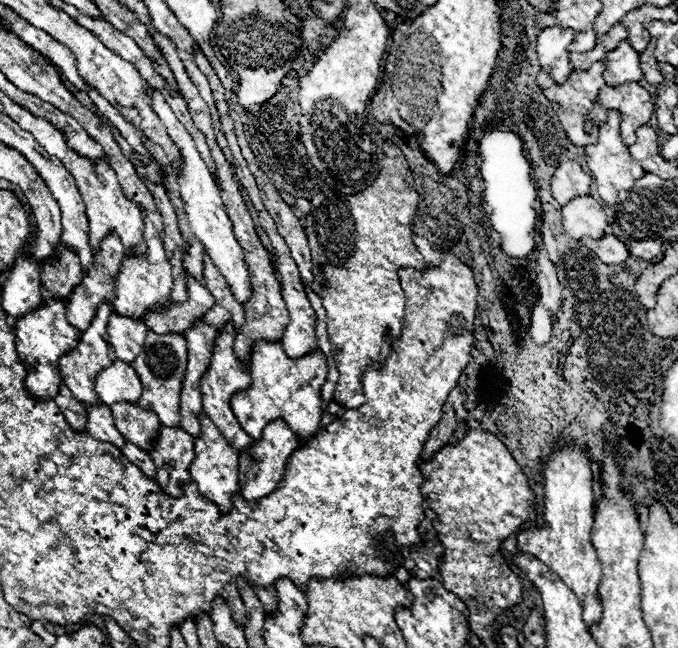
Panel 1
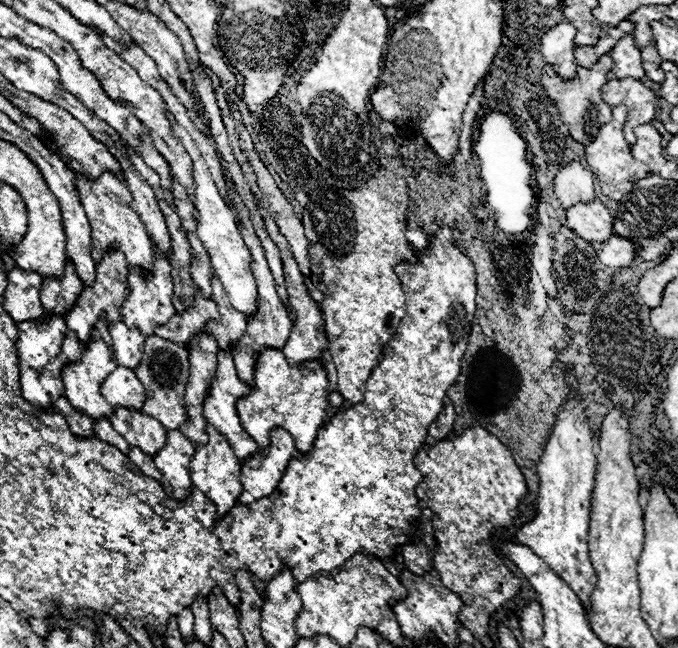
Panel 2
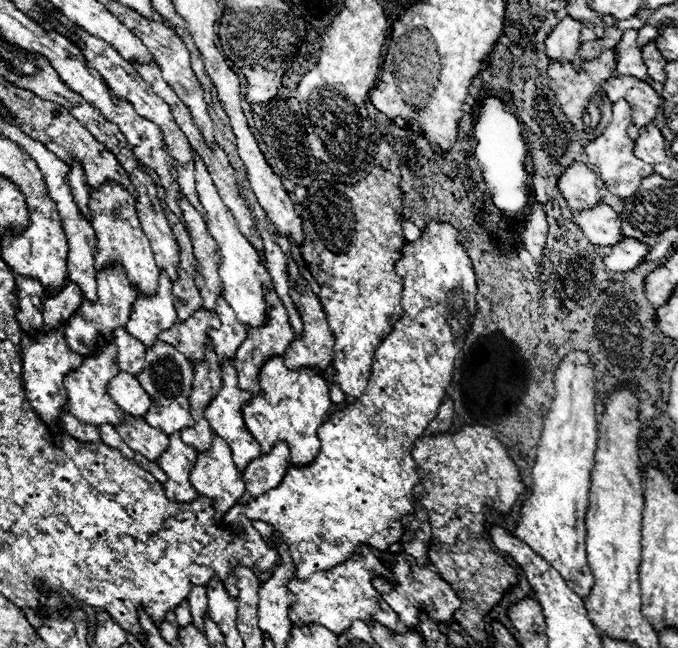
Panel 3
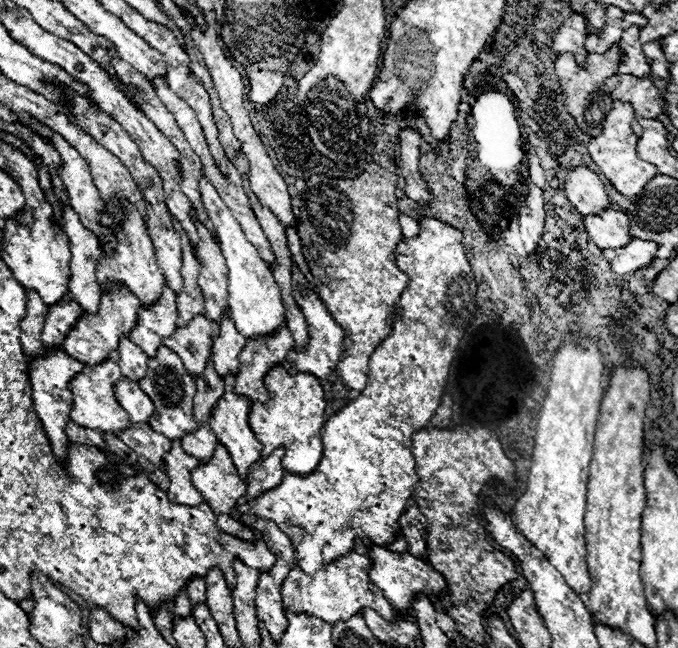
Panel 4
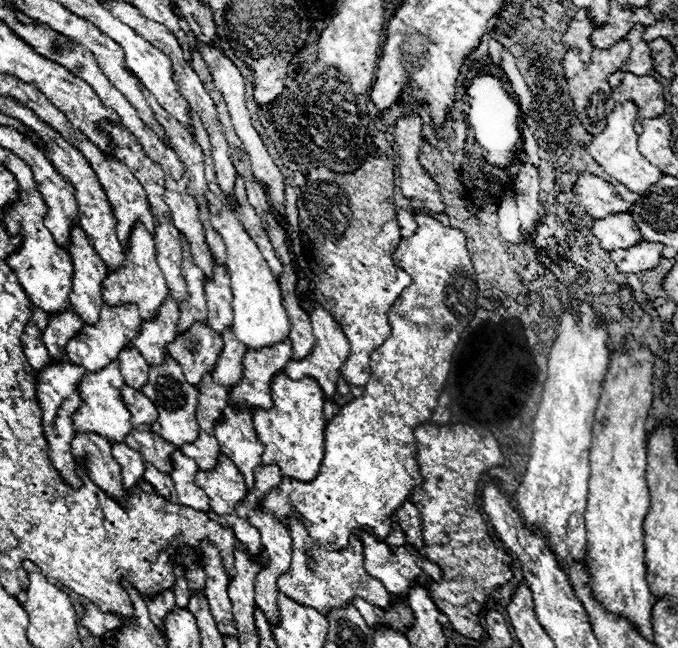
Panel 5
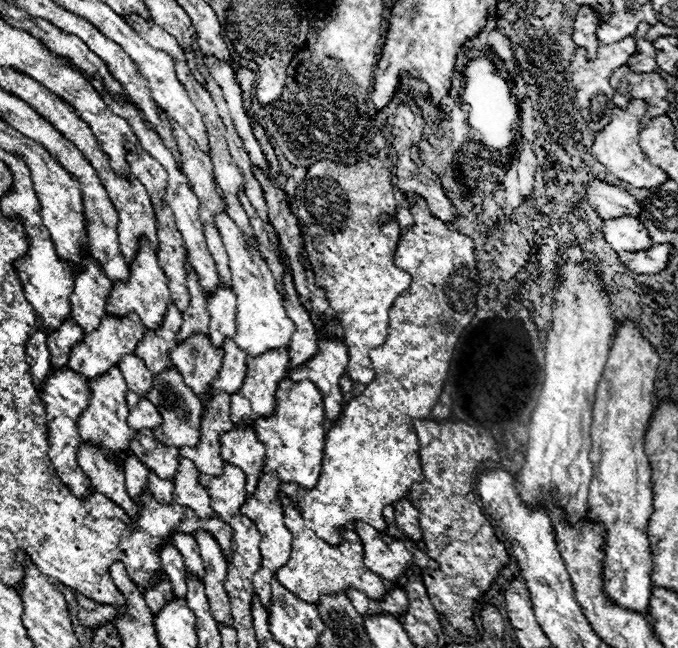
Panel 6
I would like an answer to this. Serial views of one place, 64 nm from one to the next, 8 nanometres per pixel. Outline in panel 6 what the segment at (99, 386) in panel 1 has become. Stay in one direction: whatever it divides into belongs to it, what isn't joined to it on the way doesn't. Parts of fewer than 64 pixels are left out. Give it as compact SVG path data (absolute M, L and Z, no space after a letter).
M130 390L126 392L126 402L130 408L128 424L132 426L132 430L154 430L156 426L160 426L160 412L152 402Z

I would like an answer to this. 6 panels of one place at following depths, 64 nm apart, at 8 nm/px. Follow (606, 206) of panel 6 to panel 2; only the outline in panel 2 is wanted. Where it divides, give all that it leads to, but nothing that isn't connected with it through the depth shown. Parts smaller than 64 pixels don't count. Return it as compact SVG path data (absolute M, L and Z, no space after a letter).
M568 162L554 176L554 194L558 202L568 208L576 202L594 200L594 174L584 170L580 162Z

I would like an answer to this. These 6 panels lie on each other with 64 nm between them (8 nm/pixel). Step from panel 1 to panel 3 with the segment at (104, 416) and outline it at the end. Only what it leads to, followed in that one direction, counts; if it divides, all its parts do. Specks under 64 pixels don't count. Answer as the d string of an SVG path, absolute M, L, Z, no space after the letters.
M102 424L98 430L100 430L100 436L102 436L100 440L102 440L106 446L120 450L124 458L132 460L132 454L134 454L134 452L132 452L132 450L126 446L126 442L120 438L120 434L118 434L118 432L116 432L116 430L114 430L110 424Z

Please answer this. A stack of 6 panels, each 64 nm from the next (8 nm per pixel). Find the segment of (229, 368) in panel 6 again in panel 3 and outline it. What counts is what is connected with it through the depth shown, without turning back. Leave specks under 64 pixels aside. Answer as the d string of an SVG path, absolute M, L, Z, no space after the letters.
M218 296L216 312L218 312L220 320L222 320L222 326L220 328L210 328L208 338L214 344L218 360L224 360L224 358L234 360L234 354L236 354L238 346L246 338L246 328L244 328L242 322L238 322L234 310L228 306L224 296Z

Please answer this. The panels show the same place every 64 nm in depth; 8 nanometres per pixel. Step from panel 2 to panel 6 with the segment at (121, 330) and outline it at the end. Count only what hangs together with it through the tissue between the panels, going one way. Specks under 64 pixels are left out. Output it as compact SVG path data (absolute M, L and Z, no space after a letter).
M126 354L124 358L120 358L118 366L122 370L128 390L132 390L134 394L146 396L146 390L152 388L152 374L146 368L146 364L140 362L140 358L136 354Z

